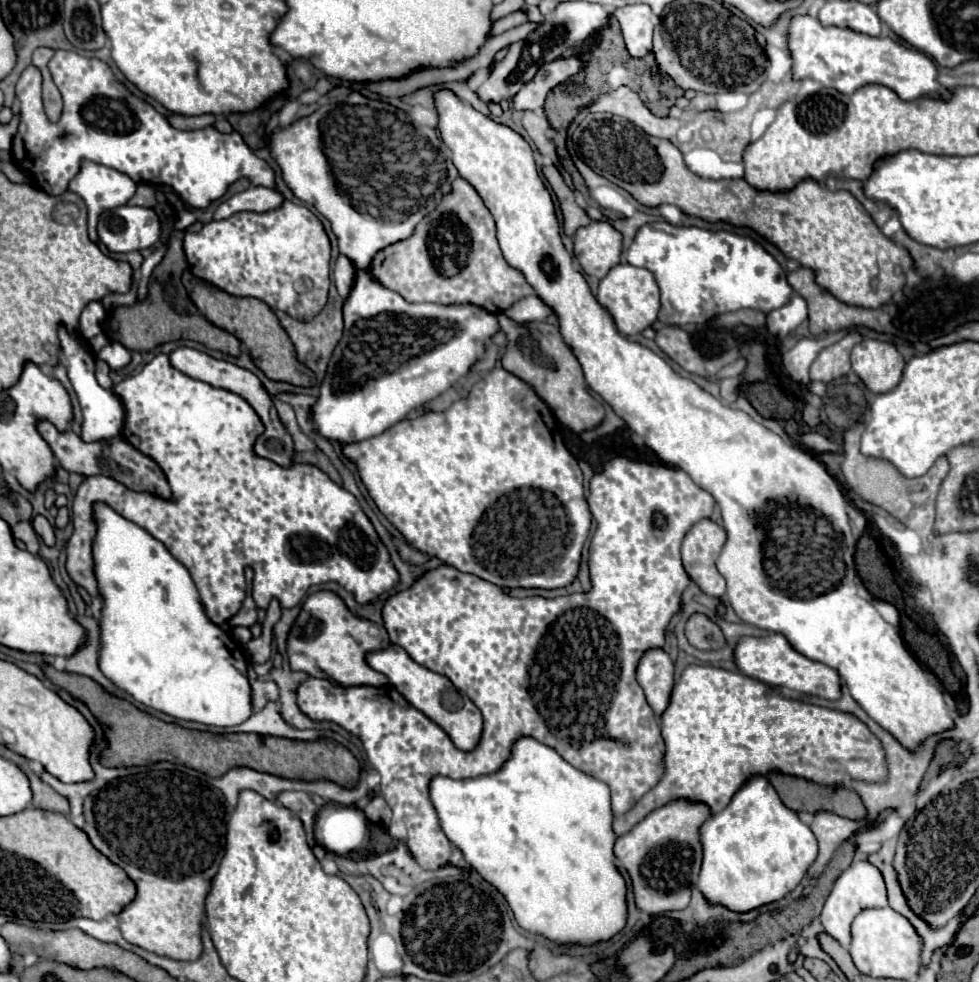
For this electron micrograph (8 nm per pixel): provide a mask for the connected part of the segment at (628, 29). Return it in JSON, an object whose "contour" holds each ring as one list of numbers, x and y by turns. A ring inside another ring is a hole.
{"contour":[[631,4,615,10,615,18,621,24,625,46,631,56,647,56,651,52,651,34,655,26,655,14,647,4]]}

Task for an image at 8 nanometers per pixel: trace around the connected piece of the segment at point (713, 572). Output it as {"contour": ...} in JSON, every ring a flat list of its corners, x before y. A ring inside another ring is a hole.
{"contour":[[713,520,697,522,683,540,683,566,697,586,713,596,725,596,725,578,719,574,715,562,727,542,727,532]]}

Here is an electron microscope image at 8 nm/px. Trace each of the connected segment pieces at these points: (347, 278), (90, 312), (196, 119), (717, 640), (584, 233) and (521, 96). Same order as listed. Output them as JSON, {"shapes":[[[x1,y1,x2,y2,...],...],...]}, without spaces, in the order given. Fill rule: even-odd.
{"shapes":[[[339,256,339,260,335,262,335,284,337,284,337,290,343,298,347,298,353,278,355,278,353,264,345,256]],[[91,302,83,314,81,314,81,320,79,320,79,334,85,338,85,340,91,340,93,336,97,336,103,328,103,318,105,318,105,310,101,306,101,302]],[[211,114,201,116,168,115,167,120,173,127,179,130,197,130,212,125,216,117]],[[699,612,689,616,685,624,685,636,699,650,719,650,723,648,723,642,727,642,719,624]],[[591,222,575,232,575,256,585,274,603,278,619,264,623,236,609,222]],[[579,56,571,58,557,58,553,62,547,62,539,68,535,78,527,82,517,96,513,98,515,110,537,110,543,106,547,94,567,78,579,74,585,68,585,62]]]}

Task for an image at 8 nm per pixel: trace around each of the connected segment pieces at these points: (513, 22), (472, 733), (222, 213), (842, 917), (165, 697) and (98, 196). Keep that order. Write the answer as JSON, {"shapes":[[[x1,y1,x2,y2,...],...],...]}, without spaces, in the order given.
{"shapes":[[[514,12,494,22,491,27,491,32,489,32,489,36,493,37,503,34,507,30,517,27,525,22,527,22,527,14,525,14,525,12]],[[391,646,387,650,371,652,367,656,367,662,373,670,385,674,409,704,413,704,417,710,421,710,425,716,437,722,449,734,449,738,459,750,471,752,475,750,475,746,479,746,479,738,483,736,483,716,467,696,459,694,459,690,451,684,449,678,417,664,401,646]],[[251,186,229,200,221,202,219,208,215,210,215,220,229,218,237,212,267,212,267,210,277,210,285,202,283,194,273,190,273,188,261,188,261,186]],[[853,862,833,884,823,910,821,910,821,924,829,936,833,936,843,948,849,948,851,944,851,922,855,916,865,910,865,908,885,908,887,906,887,892,885,892,885,882,879,870,867,862]],[[95,504,97,538,93,544,95,576,103,596,101,620,101,672,135,700,161,710,173,718,208,726,230,727,253,714,251,684,247,678,247,656,225,630,215,626,199,600,187,568,149,532,119,516,107,504]],[[87,160,81,162,79,174,69,182,67,190,79,194,87,204,88,234,93,243,98,242,96,226,99,214,103,214,103,210,127,204,127,200,135,194,135,188,137,184,129,176,113,168]]]}

